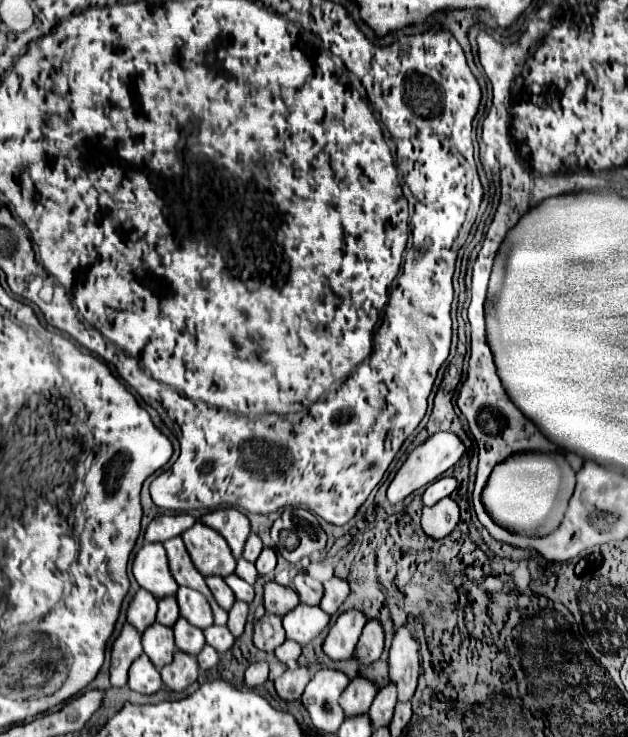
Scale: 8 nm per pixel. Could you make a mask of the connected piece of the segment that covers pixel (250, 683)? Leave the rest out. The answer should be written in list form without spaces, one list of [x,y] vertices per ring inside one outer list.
[[[266,662],[250,664],[246,668],[246,672],[244,672],[244,686],[248,686],[248,688],[260,688],[266,678],[268,678],[268,664]]]

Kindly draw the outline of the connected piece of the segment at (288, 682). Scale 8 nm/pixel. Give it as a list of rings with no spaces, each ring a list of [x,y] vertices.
[[[288,668],[282,676],[278,676],[274,680],[274,688],[282,700],[298,700],[302,696],[308,680],[310,680],[308,668],[294,668],[294,670]]]

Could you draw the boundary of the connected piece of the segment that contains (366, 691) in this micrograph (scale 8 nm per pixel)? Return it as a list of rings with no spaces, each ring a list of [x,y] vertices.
[[[354,678],[348,688],[344,690],[342,698],[340,698],[340,706],[344,708],[344,714],[350,716],[360,716],[366,714],[372,700],[376,696],[376,686],[366,680],[366,678]]]

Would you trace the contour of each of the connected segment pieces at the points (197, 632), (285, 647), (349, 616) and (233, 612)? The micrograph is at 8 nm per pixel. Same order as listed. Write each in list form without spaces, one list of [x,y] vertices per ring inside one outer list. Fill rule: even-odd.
[[[178,618],[176,624],[172,626],[174,630],[174,640],[176,640],[176,648],[196,656],[202,648],[204,648],[204,634],[200,628],[194,628],[192,624],[188,624],[184,618]]]
[[[286,640],[280,648],[276,648],[276,658],[282,662],[282,664],[288,664],[288,666],[292,666],[292,664],[296,664],[296,660],[298,660],[298,656],[300,656],[300,652],[302,652],[302,648],[298,646],[298,644],[292,644],[290,640]]]
[[[348,610],[338,616],[324,640],[324,652],[330,660],[350,660],[360,638],[366,618],[358,610]]]
[[[234,602],[234,606],[228,610],[228,624],[226,626],[234,638],[238,638],[244,632],[246,616],[248,616],[248,606],[244,602]]]

